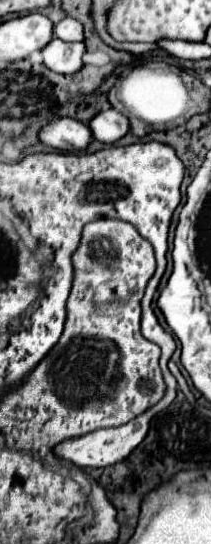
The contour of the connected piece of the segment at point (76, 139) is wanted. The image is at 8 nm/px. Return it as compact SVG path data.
M65 117L65 119L57 119L55 123L43 127L39 133L39 139L41 143L57 151L75 153L75 151L85 151L89 143L93 141L93 135L87 125Z

